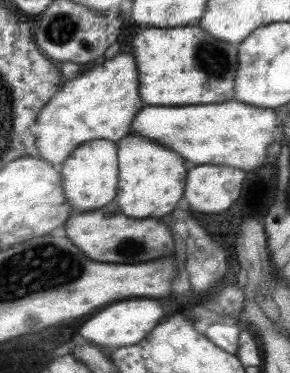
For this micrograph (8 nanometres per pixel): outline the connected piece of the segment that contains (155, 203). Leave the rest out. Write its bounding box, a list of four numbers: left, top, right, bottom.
[116,134,186,218]

